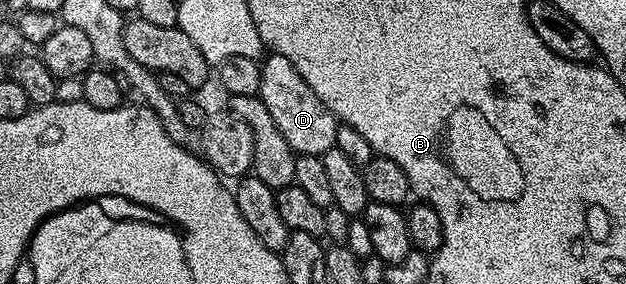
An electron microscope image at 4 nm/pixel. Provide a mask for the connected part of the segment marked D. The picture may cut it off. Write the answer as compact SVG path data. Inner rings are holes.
M274 52L268 53L261 62L261 88L258 98L263 101L265 108L269 108L269 116L277 124L281 136L289 140L289 148L296 155L317 154L322 156L325 152L335 149L335 137L340 123L333 112L317 100L317 92L301 80L301 72L285 60L285 56Z

